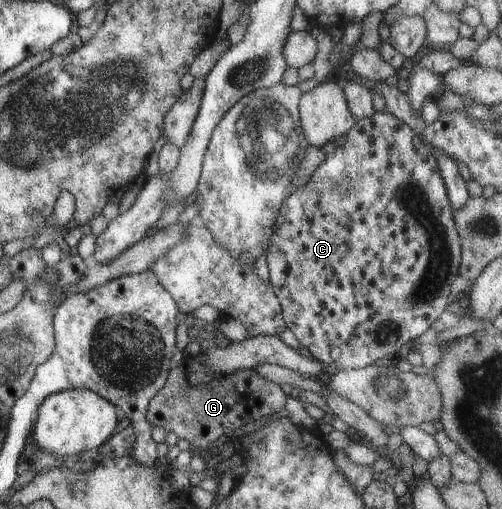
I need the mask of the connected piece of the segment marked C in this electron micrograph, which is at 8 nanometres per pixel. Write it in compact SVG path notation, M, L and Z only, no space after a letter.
M386 110L356 120L354 127L346 134L344 145L339 146L332 155L326 156L324 163L316 167L308 183L295 188L288 195L288 199L284 199L276 217L276 227L272 229L266 259L270 271L270 285L282 307L286 327L310 351L311 357L324 363L329 371L358 370L375 364L376 360L385 355L398 352L404 343L422 335L447 309L448 302L452 299L450 285L459 275L461 264L460 236L454 223L447 187L432 147L428 147L421 135Z

